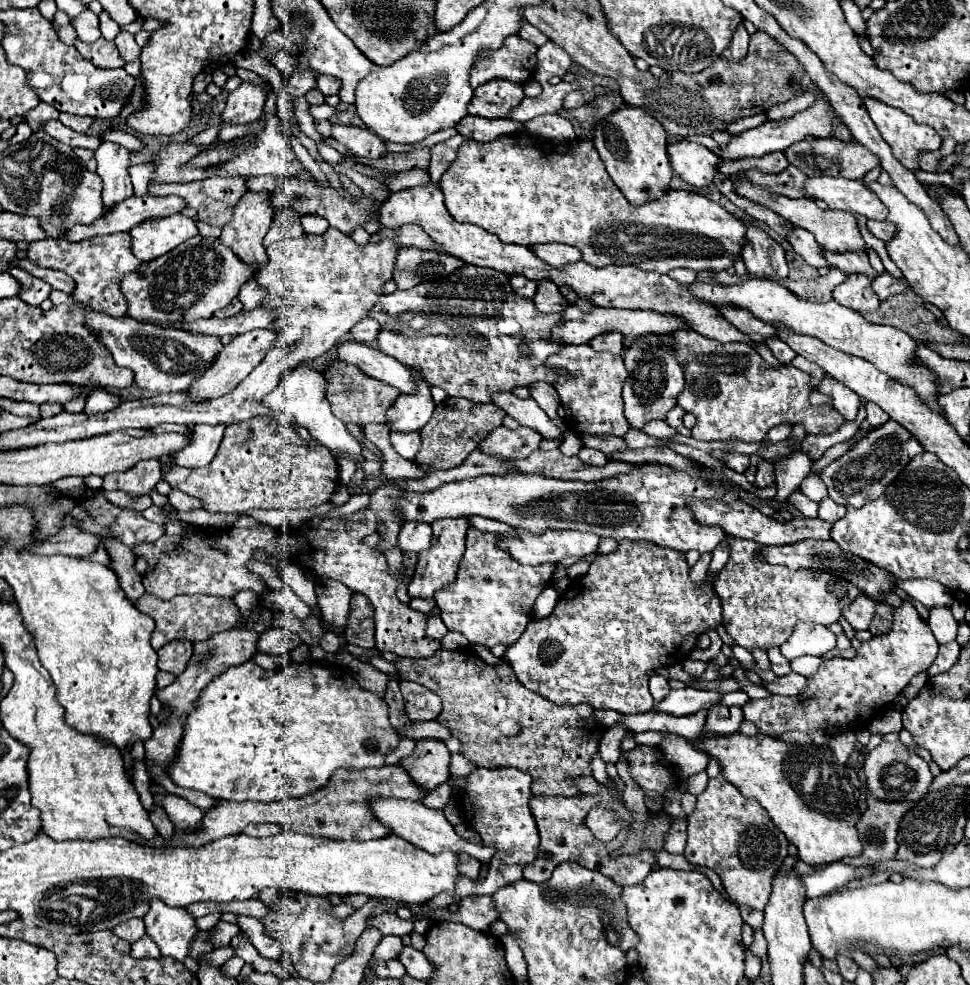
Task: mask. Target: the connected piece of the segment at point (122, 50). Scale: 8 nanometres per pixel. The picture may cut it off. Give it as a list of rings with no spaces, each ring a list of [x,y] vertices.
[[[121,30],[121,32],[115,36],[115,44],[117,44],[117,48],[119,48],[119,54],[121,54],[127,62],[131,62],[131,60],[137,60],[137,58],[139,58],[141,48],[137,46],[137,42],[135,42],[133,34],[129,34],[129,32],[123,32],[123,30]]]

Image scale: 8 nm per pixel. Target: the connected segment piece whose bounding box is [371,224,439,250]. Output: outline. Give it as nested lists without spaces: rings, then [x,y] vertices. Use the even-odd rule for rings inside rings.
[[[413,224],[401,226],[399,230],[387,230],[387,228],[381,226],[381,230],[371,236],[371,242],[379,242],[379,240],[383,240],[383,238],[391,238],[391,240],[395,240],[399,246],[415,246],[415,248],[421,248],[421,250],[437,250],[437,248],[439,248],[439,246],[423,232],[423,228],[413,226]]]

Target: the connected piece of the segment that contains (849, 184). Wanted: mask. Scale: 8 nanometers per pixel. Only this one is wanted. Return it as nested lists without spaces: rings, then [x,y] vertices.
[[[833,176],[811,178],[805,184],[805,192],[809,198],[819,198],[827,202],[829,208],[861,214],[869,220],[887,218],[887,206],[879,202],[875,192],[869,190],[869,186],[865,186],[861,180],[847,180]]]

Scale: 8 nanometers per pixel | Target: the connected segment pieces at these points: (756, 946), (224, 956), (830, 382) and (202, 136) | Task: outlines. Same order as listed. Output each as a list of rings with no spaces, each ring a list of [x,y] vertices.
[[[761,928],[753,930],[753,944],[751,944],[751,950],[753,950],[759,958],[763,958],[763,956],[767,954],[767,940],[765,940]]]
[[[227,946],[227,948],[215,948],[209,954],[209,964],[211,966],[223,966],[231,956],[235,956],[235,950],[231,946]]]
[[[825,374],[823,382],[817,386],[817,390],[823,392],[823,394],[829,394],[833,398],[833,406],[839,410],[839,414],[843,416],[845,422],[853,422],[855,420],[857,406],[859,406],[859,396],[853,390],[849,390],[843,384],[839,384],[829,374]]]
[[[215,126],[215,128],[207,128],[207,130],[203,130],[203,132],[199,132],[191,142],[193,144],[211,144],[211,142],[215,142],[217,140],[217,134],[219,134],[219,130],[221,130],[221,126]]]

